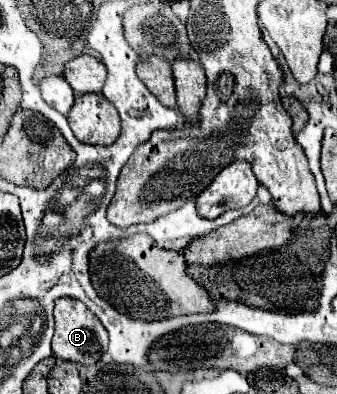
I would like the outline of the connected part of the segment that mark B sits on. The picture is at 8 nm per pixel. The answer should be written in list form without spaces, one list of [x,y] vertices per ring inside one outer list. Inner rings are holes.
[[[61,297],[55,303],[55,335],[53,335],[53,355],[57,359],[93,365],[107,351],[107,331],[101,321],[87,309],[87,305],[73,297]]]

